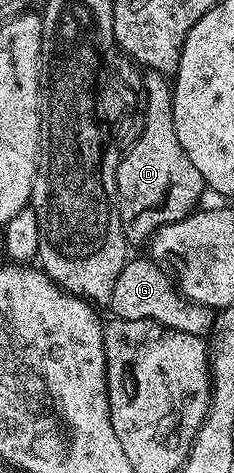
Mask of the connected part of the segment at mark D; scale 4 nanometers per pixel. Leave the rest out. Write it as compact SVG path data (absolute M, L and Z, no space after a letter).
M147 73L142 78L142 90L146 94L144 126L140 136L131 142L118 159L116 184L120 220L131 247L149 243L162 225L180 221L193 214L202 198L204 183L196 164L188 160L180 136L176 136L174 123L174 88L165 74Z

